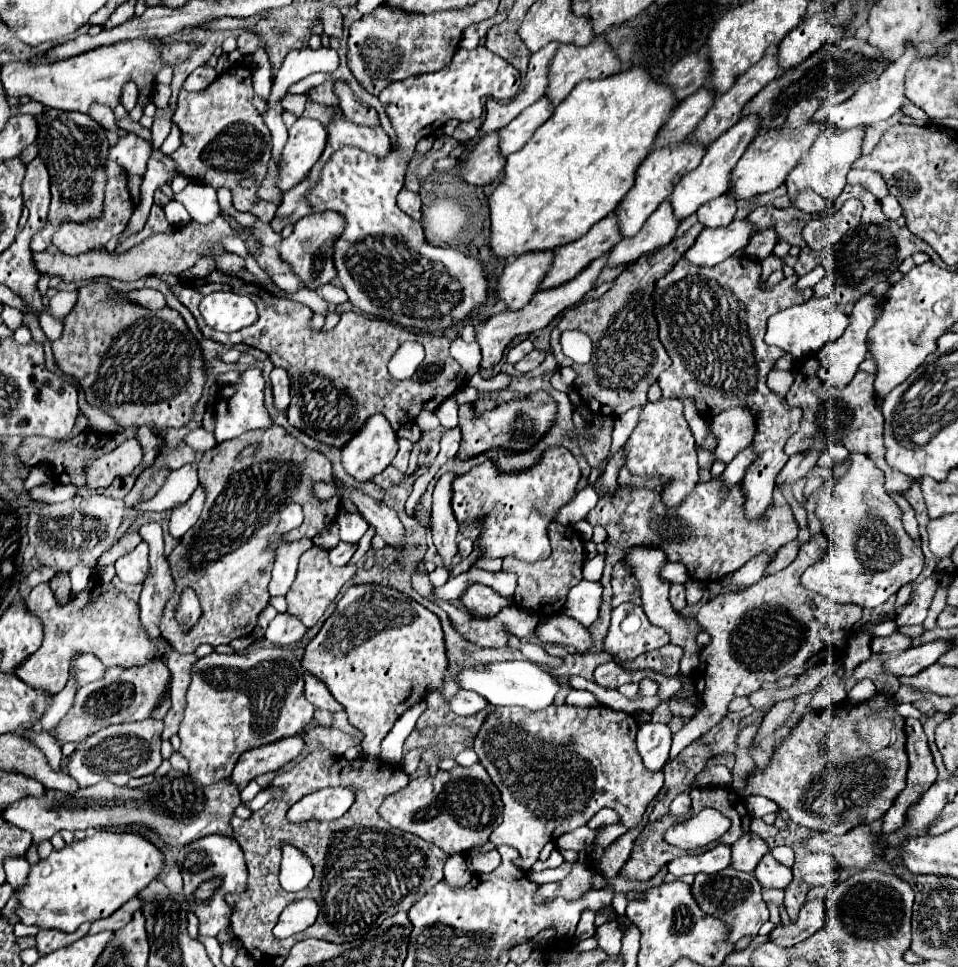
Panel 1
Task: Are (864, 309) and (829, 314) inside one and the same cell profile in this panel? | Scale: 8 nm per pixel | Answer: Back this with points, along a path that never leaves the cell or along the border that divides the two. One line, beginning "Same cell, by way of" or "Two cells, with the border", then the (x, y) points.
Two cells, with the border (818, 352), (822, 350), (823, 346), (829, 345), (829, 342), (837, 341), (837, 338), (840, 338), (845, 333), (847, 326), (849, 326), (849, 317)

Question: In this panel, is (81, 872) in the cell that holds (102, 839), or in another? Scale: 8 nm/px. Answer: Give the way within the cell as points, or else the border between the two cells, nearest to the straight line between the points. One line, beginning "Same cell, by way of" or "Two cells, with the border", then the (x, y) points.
Same cell, by way of (101, 859)

